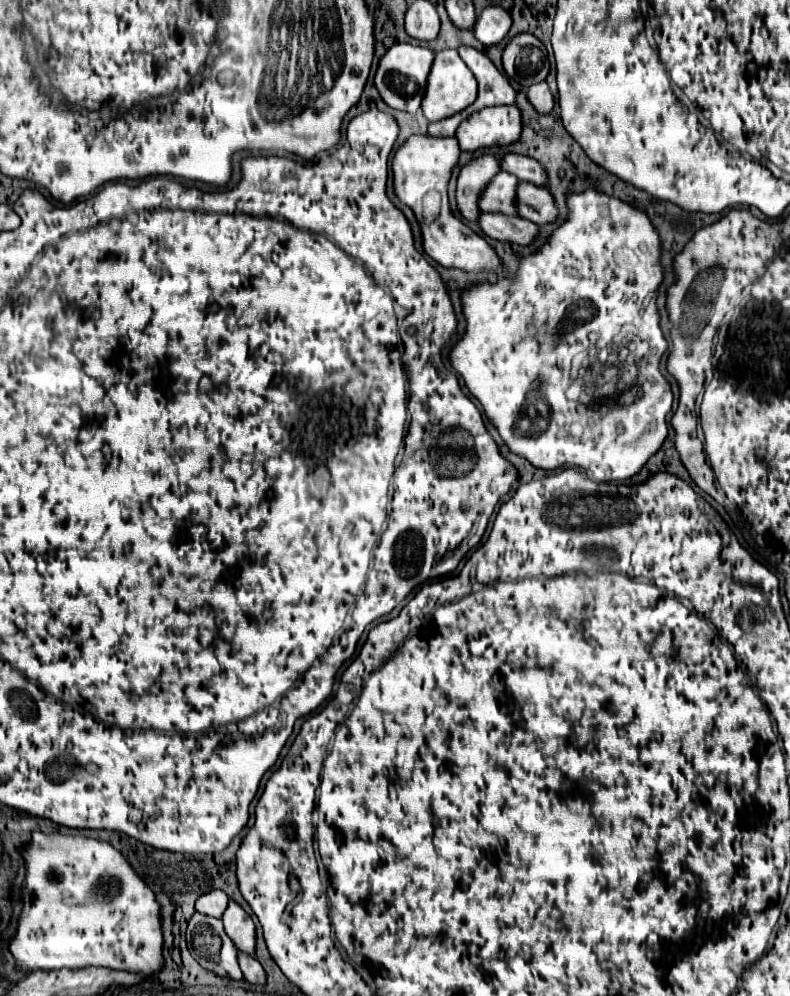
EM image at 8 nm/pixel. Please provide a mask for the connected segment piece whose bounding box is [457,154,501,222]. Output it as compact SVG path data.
M493 154L473 158L467 166L463 166L457 180L457 208L467 220L479 222L483 212L477 200L481 198L485 184L489 184L489 180L493 180L493 176L497 176L499 170L501 170L501 158Z

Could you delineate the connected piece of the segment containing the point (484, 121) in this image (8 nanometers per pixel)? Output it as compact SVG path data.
M517 106L483 108L469 116L457 130L461 150L507 146L521 138L521 110Z

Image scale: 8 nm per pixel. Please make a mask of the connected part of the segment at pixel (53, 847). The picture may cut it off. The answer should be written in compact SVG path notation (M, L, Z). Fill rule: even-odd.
M35 830L31 832L31 840L27 848L21 852L25 860L25 880L21 884L21 900L23 900L23 910L19 914L19 924L17 932L9 940L9 952L15 960L15 970L23 972L33 972L33 970L59 970L59 968L87 968L87 966L103 966L111 970L127 970L127 972L139 972L139 974L157 974L163 970L165 960L163 960L163 930L161 930L161 906L153 894L153 890L143 882L143 878L135 872L135 868L127 862L127 858L113 848L109 842L101 842L95 838L83 838L83 836L67 836L59 832L41 832Z

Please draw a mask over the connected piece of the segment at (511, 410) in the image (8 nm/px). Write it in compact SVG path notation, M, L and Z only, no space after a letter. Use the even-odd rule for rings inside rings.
M585 190L581 194L569 194L567 206L569 206L569 218L567 218L567 222L561 224L561 228L557 228L553 232L549 244L545 244L537 254L521 258L521 266L519 266L519 272L517 272L515 280L499 280L497 284L485 282L485 284L479 284L479 286L471 286L471 288L467 288L463 292L461 302L463 302L465 318L467 318L467 332L465 332L463 340L459 340L459 344L451 350L449 358L451 358L453 368L463 376L465 386L469 388L469 392L479 398L479 402L481 402L487 418L493 420L493 424L497 426L501 438L505 440L505 444L513 452L517 452L519 456L523 456L525 460L529 460L533 466L543 468L543 470L553 470L553 468L559 468L559 466L567 464L567 466L579 466L579 468L589 470L591 474L595 474L597 482L621 482L621 480L627 480L627 478L635 476L643 468L643 464L647 462L647 458L653 456L661 448L661 444L663 444L665 436L667 436L665 416L669 414L671 402L673 402L673 394L669 390L669 384L663 378L663 374L659 372L659 354L665 352L665 338L661 338L659 320L657 320L657 306L655 306L657 286L661 284L659 234L653 228L653 224L649 222L649 218L647 218L645 212L641 212L635 206L625 204L625 202L613 198L613 196L605 196L605 194L599 194L599 192L593 192L593 190ZM569 324L571 324L571 338L567 336L567 330L565 330ZM623 324L637 326L639 328L639 336L645 338L647 344L649 344L647 354L637 364L635 382L625 390L625 392L629 392L629 400L633 396L633 402L629 402L629 408L625 408L625 412L577 412L577 402L567 400L567 396L565 396L567 388L573 382L573 378L571 378L571 362L573 362L575 354L589 349L589 334L591 332L600 333L600 338L594 346L597 351L600 351L602 348L610 348L610 346L613 348L618 347L614 341L614 336L620 332Z

